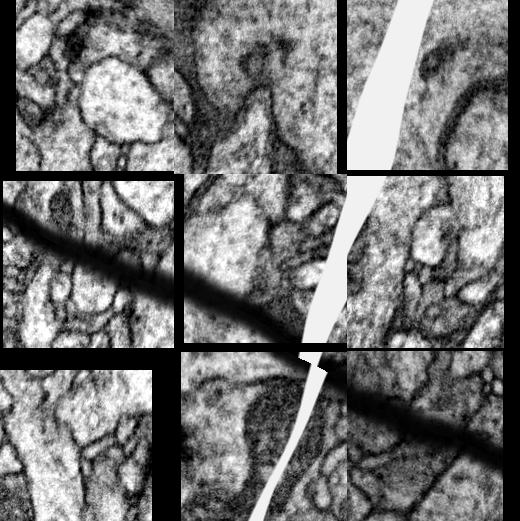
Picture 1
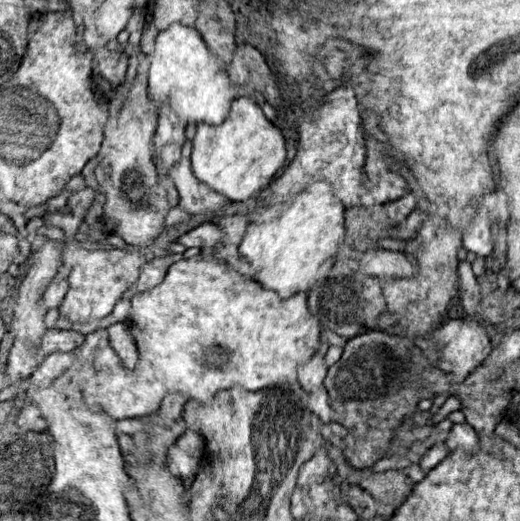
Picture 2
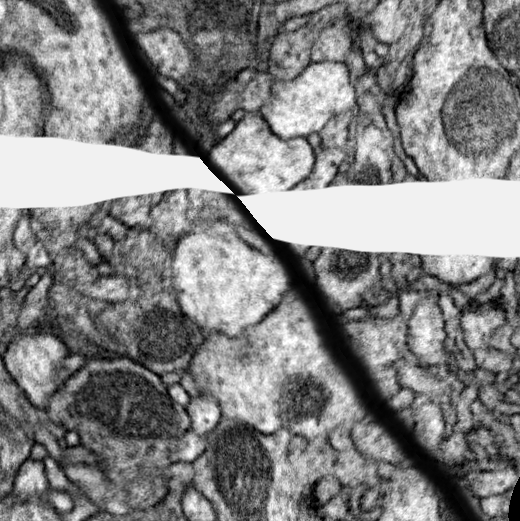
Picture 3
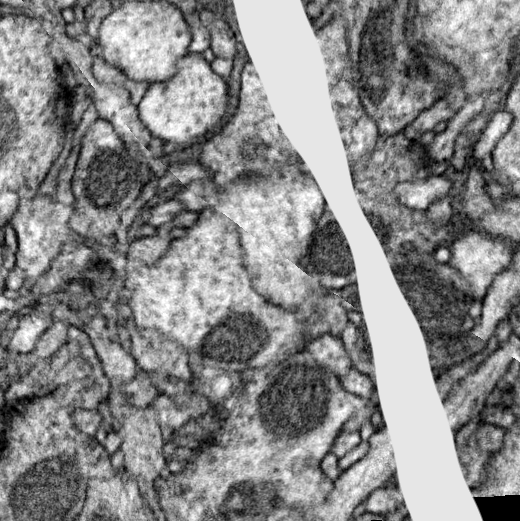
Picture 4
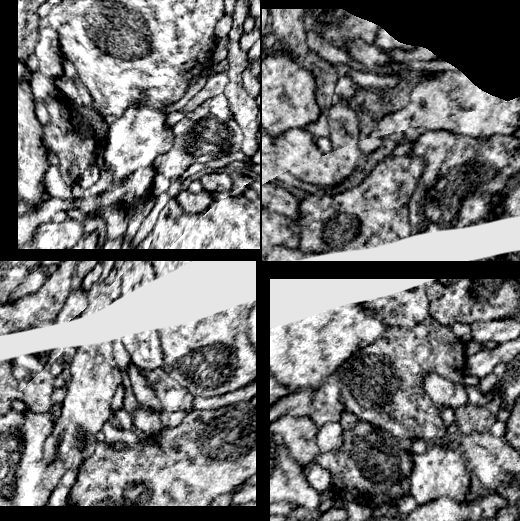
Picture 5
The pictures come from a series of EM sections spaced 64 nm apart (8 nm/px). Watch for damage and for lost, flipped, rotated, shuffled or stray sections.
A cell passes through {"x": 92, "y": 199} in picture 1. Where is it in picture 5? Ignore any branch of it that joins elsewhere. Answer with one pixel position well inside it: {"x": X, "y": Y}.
{"x": 251, "y": 85}

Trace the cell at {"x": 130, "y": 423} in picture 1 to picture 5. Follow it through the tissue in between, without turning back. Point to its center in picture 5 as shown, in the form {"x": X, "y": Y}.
{"x": 140, "y": 340}

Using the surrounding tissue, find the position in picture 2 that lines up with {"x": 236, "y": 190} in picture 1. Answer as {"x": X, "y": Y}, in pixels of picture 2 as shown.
{"x": 313, "y": 173}

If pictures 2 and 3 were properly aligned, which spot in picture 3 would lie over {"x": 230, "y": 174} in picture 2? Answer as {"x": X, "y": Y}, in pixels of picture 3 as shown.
{"x": 267, "y": 183}

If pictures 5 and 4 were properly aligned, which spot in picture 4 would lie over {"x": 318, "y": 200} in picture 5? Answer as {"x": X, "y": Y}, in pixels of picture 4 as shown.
{"x": 210, "y": 144}

